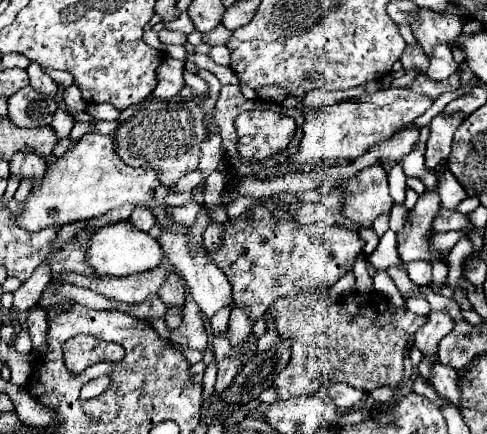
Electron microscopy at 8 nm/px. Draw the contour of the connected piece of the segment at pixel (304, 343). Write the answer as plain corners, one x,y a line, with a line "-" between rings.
302,292
296,298
280,298
268,308
268,314
276,316
276,330
282,336
292,338
292,360
290,364
276,376
272,386
278,392
278,398
292,396
308,396
322,388
322,384
346,382
364,392
372,392
376,386
396,386
404,374
404,348
414,342
416,330
426,324
424,316
416,316
412,312
396,310
392,302
384,300
382,294
370,292
350,292
340,298
322,298
320,292

